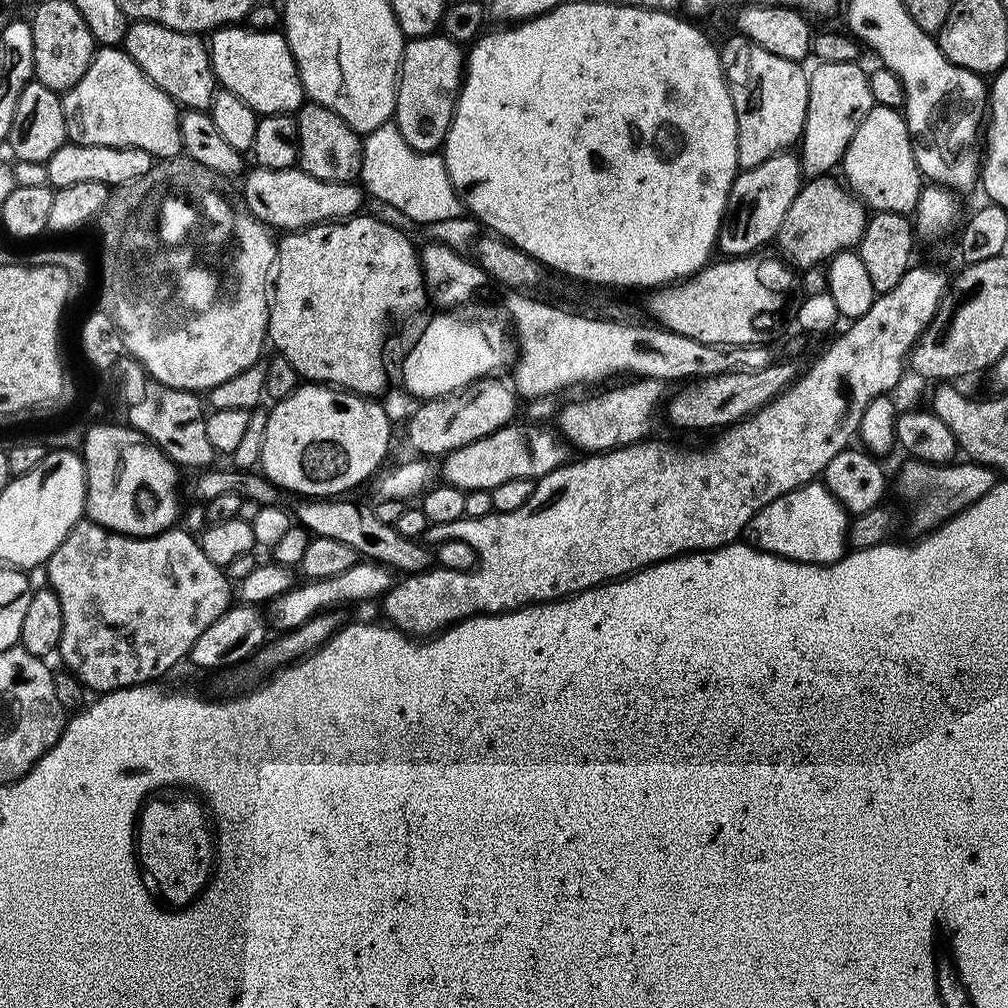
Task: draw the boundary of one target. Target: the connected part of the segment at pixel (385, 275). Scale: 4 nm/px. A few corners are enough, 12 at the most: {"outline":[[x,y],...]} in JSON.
{"outline":[[364,215],[279,237],[267,339],[376,398],[417,245]]}

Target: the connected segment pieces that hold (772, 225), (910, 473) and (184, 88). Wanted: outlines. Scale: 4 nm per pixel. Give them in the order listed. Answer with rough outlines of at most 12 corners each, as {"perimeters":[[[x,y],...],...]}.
{"perimeters":[[[785,150],[732,183],[716,236],[725,257],[772,244],[798,198]],[[927,464],[900,472],[908,524],[930,533],[998,482],[985,464]],[[152,20],[122,47],[181,109],[208,110],[218,85],[208,44]]]}

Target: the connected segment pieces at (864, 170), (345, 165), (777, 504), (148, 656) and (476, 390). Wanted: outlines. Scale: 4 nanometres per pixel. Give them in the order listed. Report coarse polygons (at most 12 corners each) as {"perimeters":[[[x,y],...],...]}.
{"perimeters":[[[872,107],[842,163],[869,209],[911,213],[922,187],[903,111]],[[305,102],[298,168],[330,183],[359,177],[363,141],[341,116]],[[822,482],[779,496],[746,540],[799,564],[846,555],[849,513]],[[81,518],[50,554],[58,656],[103,694],[159,681],[233,603],[173,526]],[[496,379],[420,402],[408,444],[443,458],[513,423],[517,393]]]}

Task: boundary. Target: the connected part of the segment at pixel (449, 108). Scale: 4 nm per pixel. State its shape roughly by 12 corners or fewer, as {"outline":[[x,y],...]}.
{"outline":[[449,36],[405,43],[394,123],[439,153],[456,113],[465,49]]}

